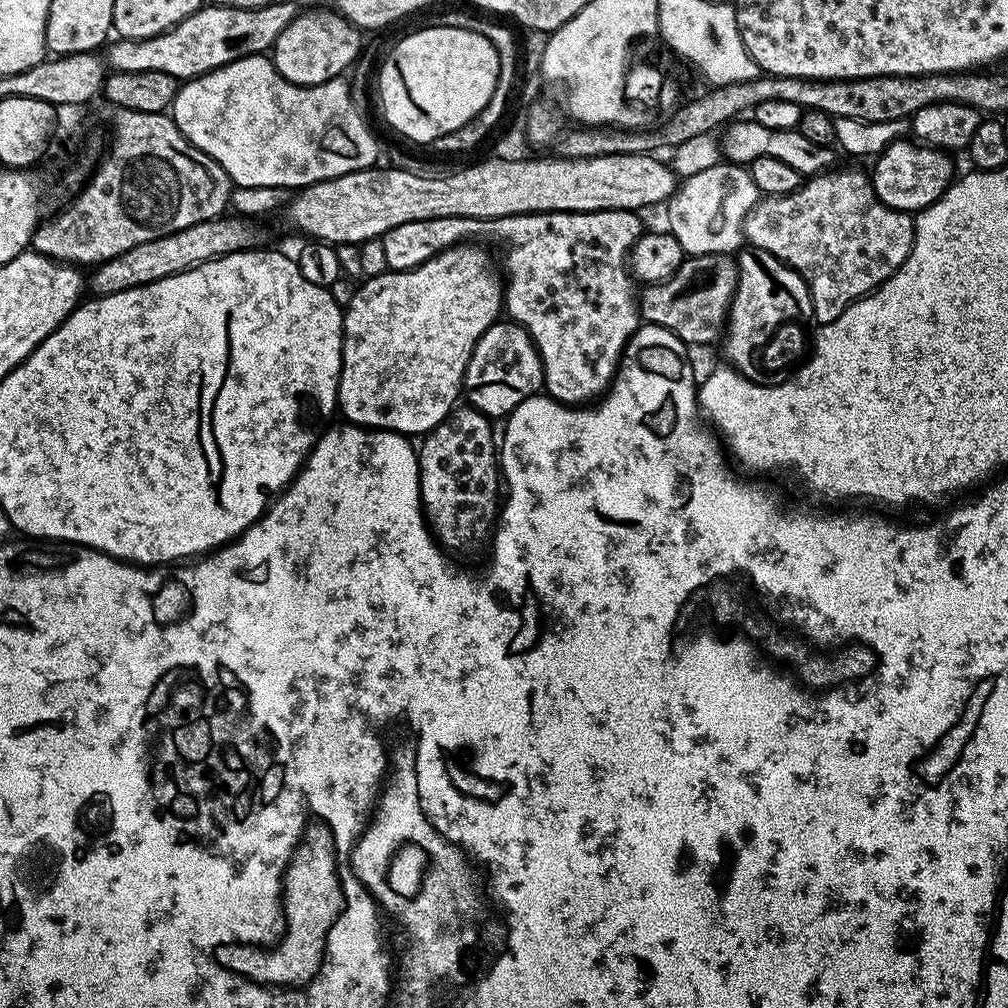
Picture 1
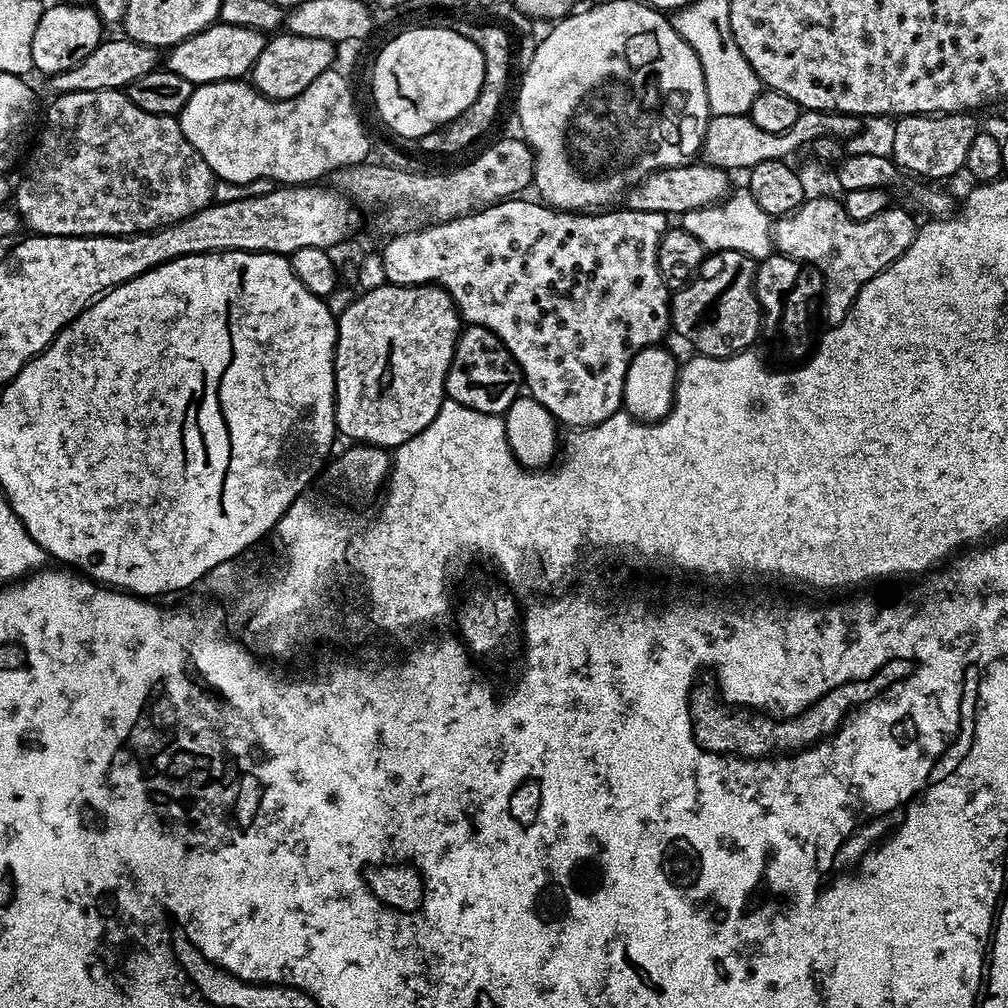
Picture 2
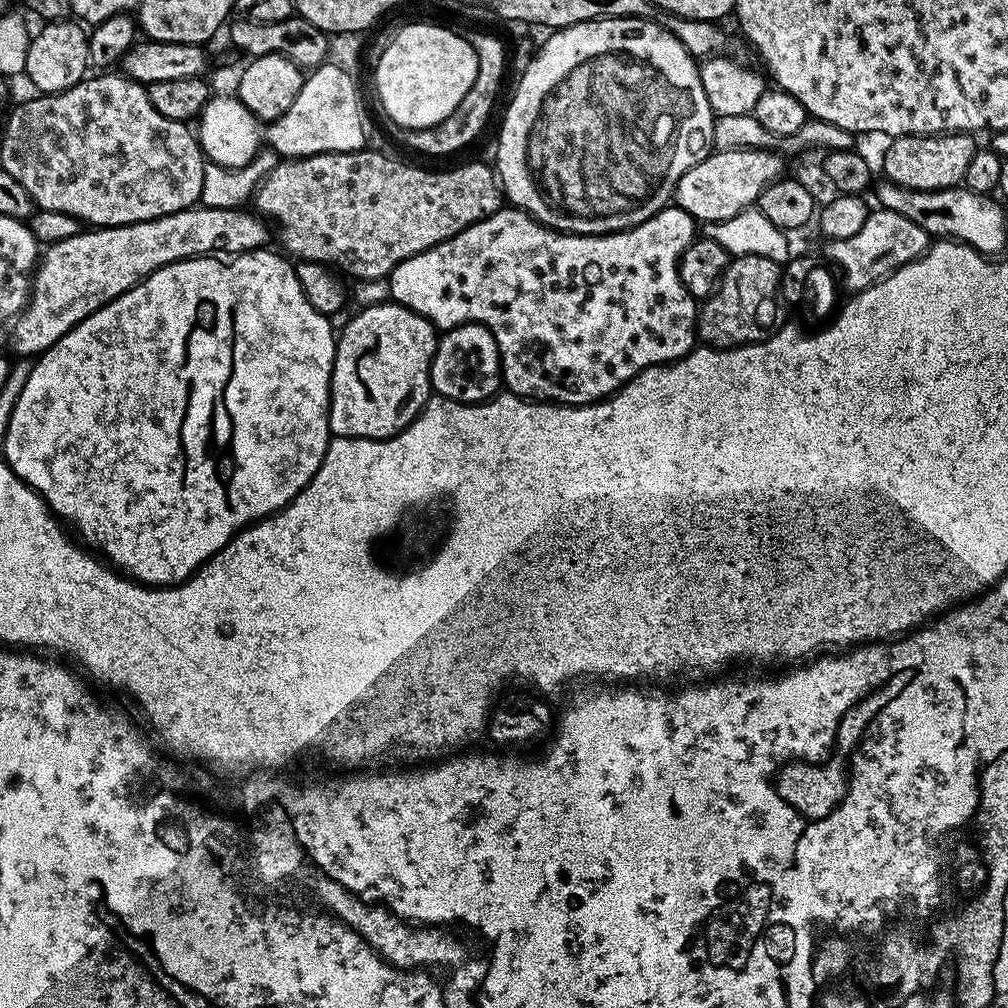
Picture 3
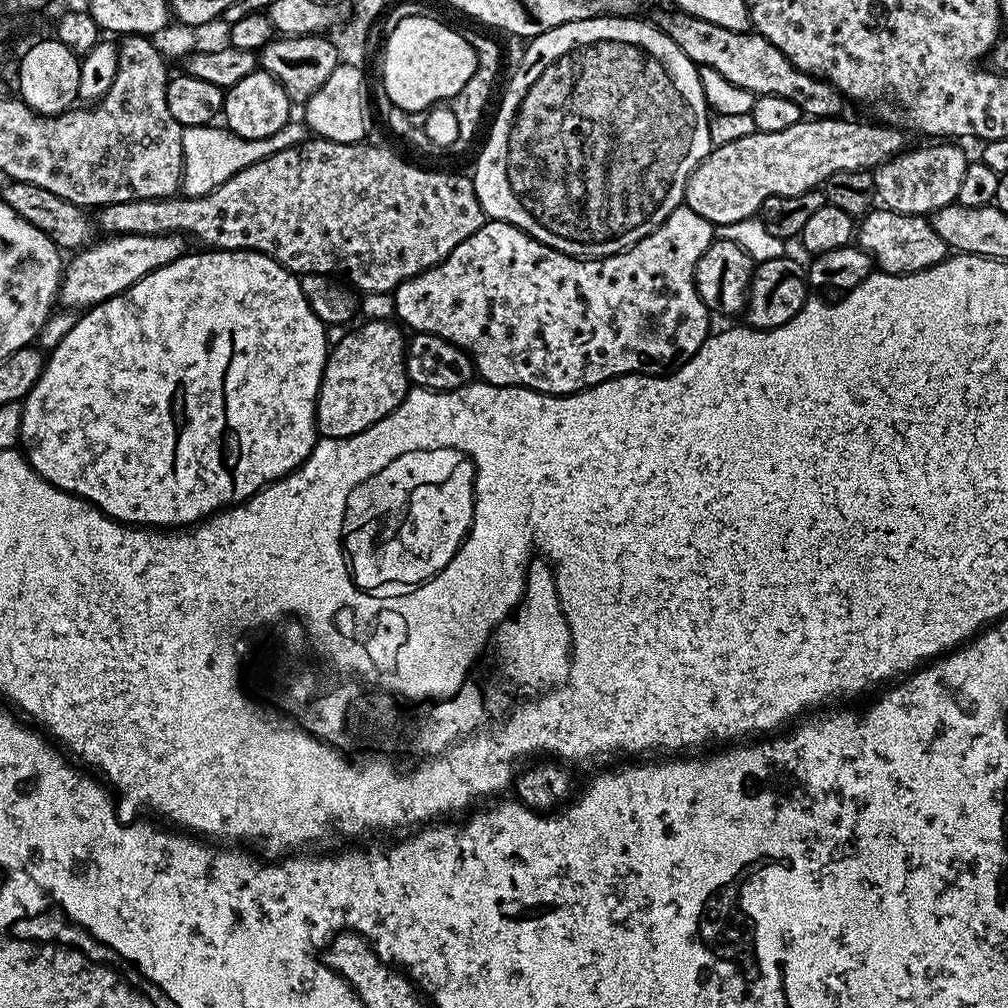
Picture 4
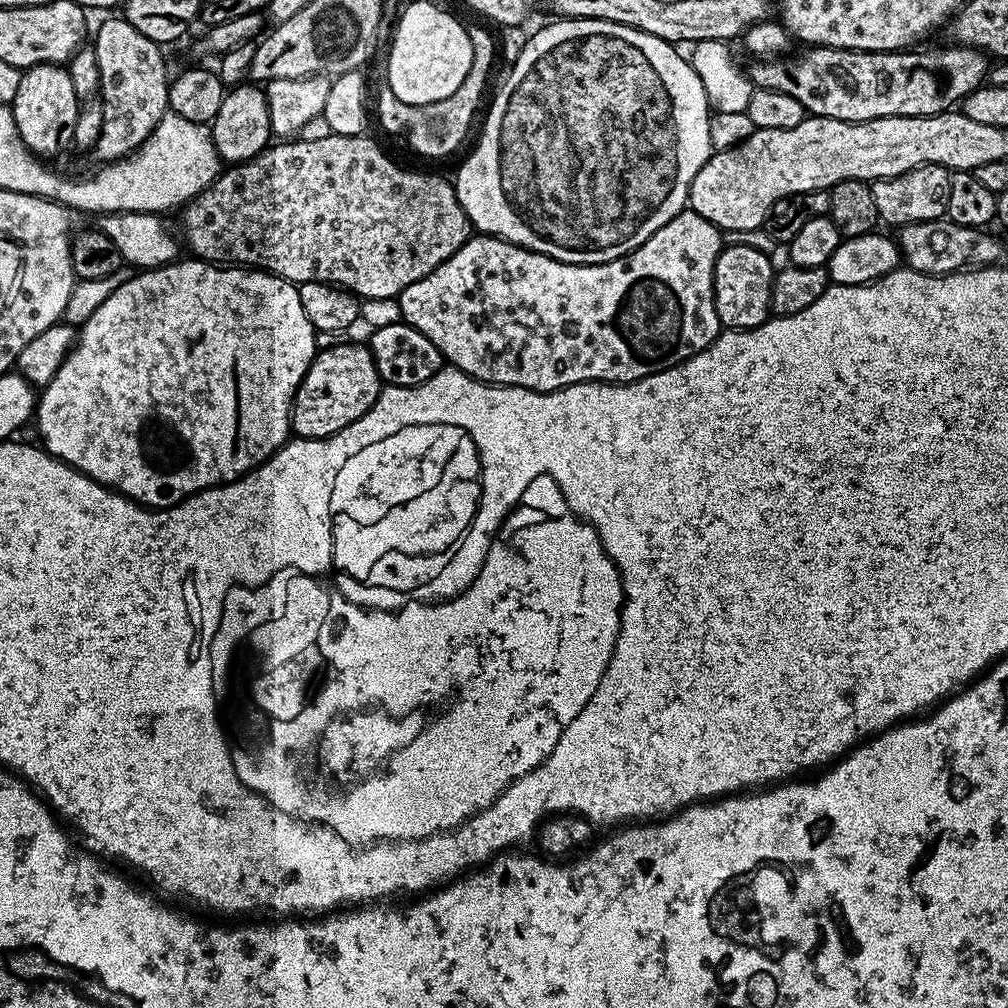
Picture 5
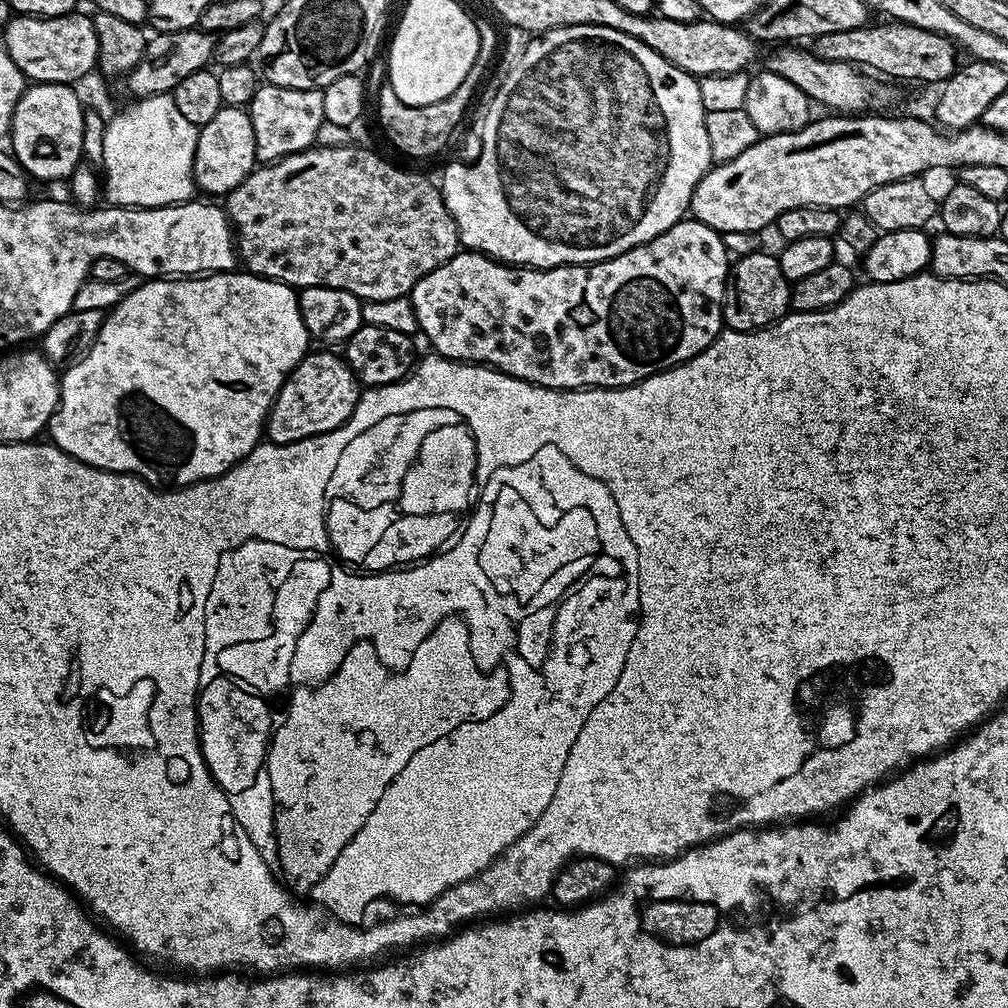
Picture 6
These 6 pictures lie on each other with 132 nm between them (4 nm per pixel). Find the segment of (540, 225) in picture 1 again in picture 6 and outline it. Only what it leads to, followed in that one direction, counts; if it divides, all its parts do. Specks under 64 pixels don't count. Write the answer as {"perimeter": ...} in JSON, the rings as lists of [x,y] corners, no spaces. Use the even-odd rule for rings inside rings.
{"perimeter":[[[685,218],[670,226],[668,232],[647,240],[636,248],[626,250],[609,260],[600,260],[597,264],[561,264],[558,268],[530,268],[502,264],[482,252],[461,250],[454,258],[450,258],[442,266],[438,266],[430,274],[426,274],[411,290],[410,299],[414,306],[417,329],[432,343],[431,351],[448,360],[459,360],[465,364],[483,364],[489,368],[497,368],[507,376],[525,380],[527,384],[537,384],[543,388],[561,390],[579,390],[581,388],[628,388],[631,384],[645,380],[656,372],[673,368],[676,364],[684,364],[699,352],[715,342],[724,324],[724,283],[728,281],[730,271],[730,253],[723,244],[721,233],[701,220]]]}

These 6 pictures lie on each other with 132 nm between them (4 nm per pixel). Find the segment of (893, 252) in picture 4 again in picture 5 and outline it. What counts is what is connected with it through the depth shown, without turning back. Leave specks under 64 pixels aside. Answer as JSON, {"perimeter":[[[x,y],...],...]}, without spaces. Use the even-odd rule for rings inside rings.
{"perimeter":[[[941,218],[939,220],[927,220],[926,222],[910,222],[899,225],[898,243],[903,263],[915,272],[930,274],[931,276],[945,276],[947,272],[963,272],[973,268],[996,266],[1001,263],[1004,256],[1004,244],[996,236],[991,236],[991,231],[971,228],[970,226],[958,226],[953,220]]]}

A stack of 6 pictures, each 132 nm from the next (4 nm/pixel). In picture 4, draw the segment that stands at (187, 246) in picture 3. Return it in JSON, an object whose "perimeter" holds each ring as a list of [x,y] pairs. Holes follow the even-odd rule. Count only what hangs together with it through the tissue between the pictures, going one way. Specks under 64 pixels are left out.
{"perimeter":[[[179,234],[167,236],[109,235],[104,241],[93,242],[80,249],[63,265],[58,300],[65,309],[87,310],[112,296],[118,296],[134,286],[146,274],[174,262],[185,255],[185,237]]]}

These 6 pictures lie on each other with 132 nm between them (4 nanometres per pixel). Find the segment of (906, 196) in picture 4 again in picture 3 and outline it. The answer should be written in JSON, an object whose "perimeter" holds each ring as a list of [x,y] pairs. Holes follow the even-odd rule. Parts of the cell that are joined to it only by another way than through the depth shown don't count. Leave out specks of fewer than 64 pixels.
{"perimeter":[[[950,132],[935,136],[898,136],[887,141],[888,149],[884,152],[884,173],[890,181],[903,188],[914,190],[942,190],[954,188],[964,183],[966,166],[970,166],[970,158],[974,158],[978,147],[977,141],[967,132]]]}

